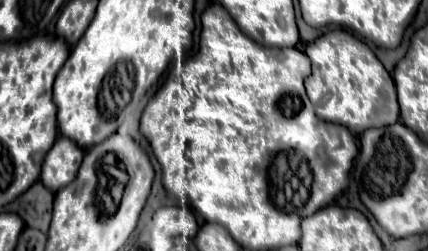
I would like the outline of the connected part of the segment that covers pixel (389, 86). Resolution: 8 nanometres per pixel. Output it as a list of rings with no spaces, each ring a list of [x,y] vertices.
[[[330,31],[304,51],[312,63],[312,75],[306,79],[308,97],[322,121],[338,123],[360,137],[366,129],[394,125],[398,121],[396,87],[378,57],[356,37],[346,31]]]

